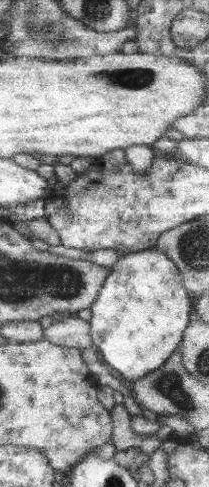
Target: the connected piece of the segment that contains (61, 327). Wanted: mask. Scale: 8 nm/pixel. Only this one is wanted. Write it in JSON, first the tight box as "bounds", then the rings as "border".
{"bounds":[45,315,95,348],"border":[[[68,315],[64,320],[57,320],[45,330],[45,336],[55,344],[79,348],[95,348],[92,335],[92,322],[87,322],[77,315]]]}

